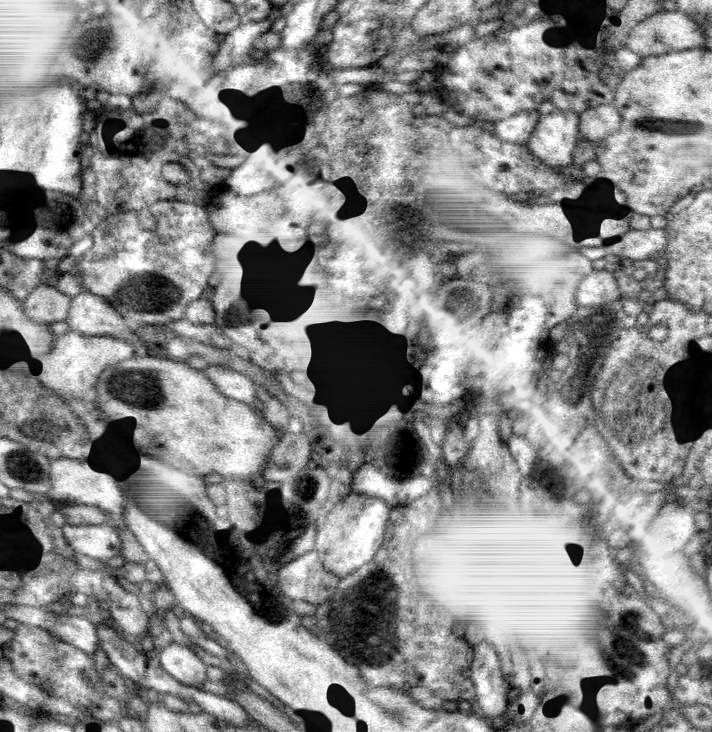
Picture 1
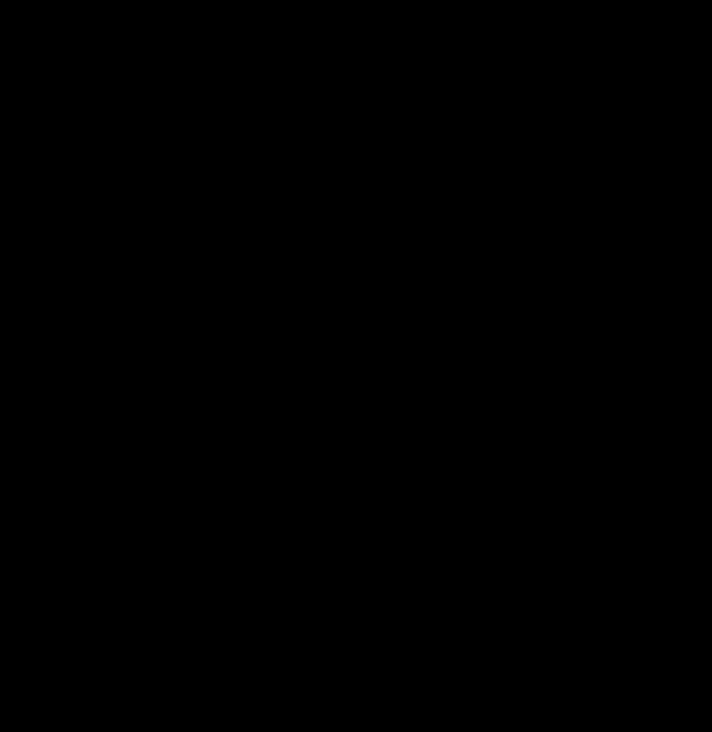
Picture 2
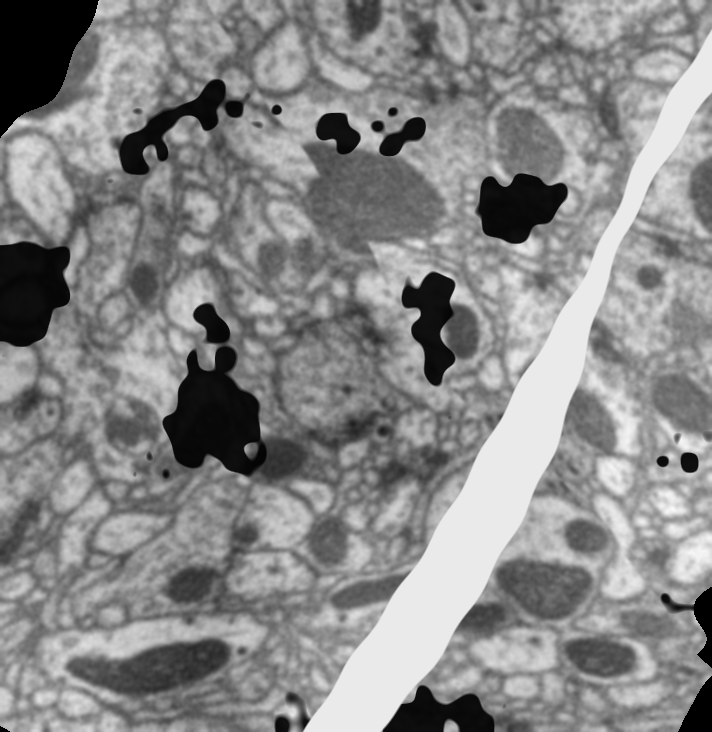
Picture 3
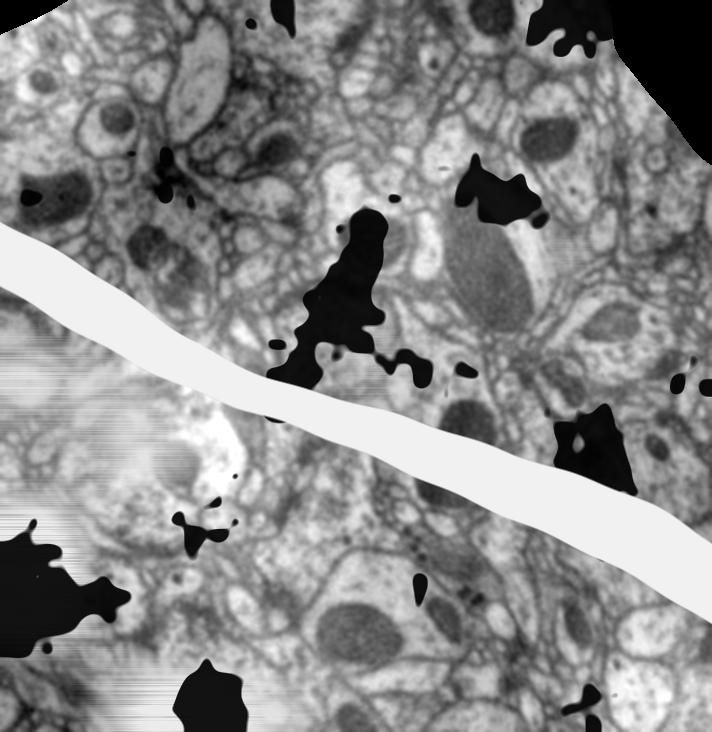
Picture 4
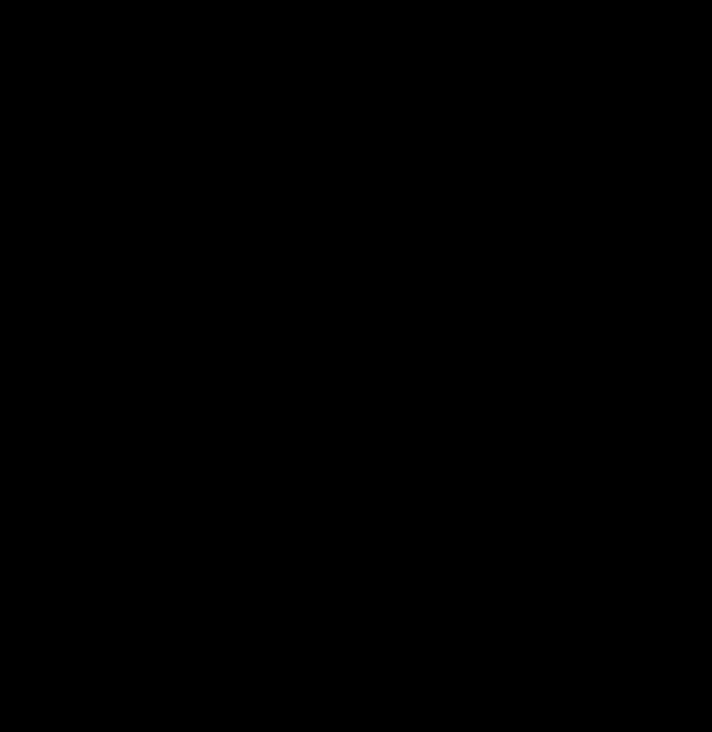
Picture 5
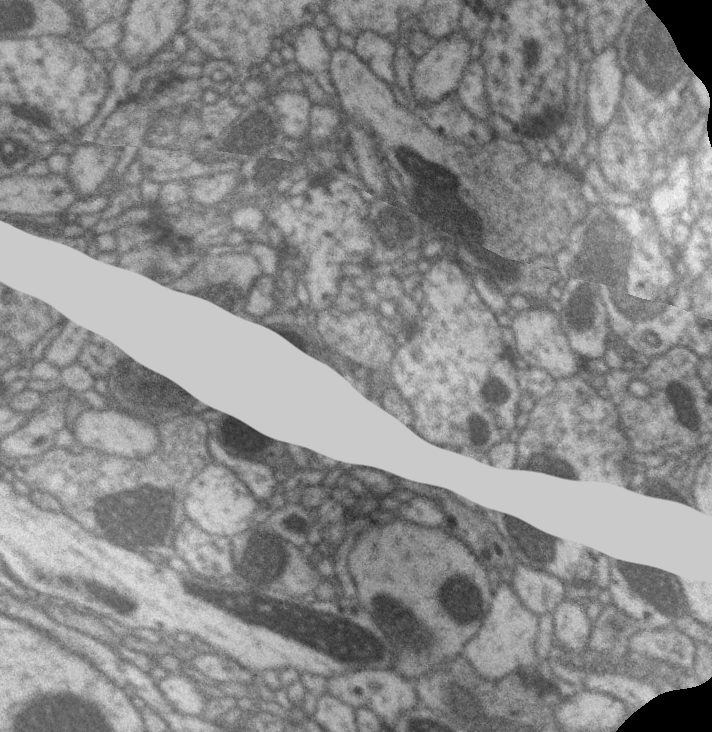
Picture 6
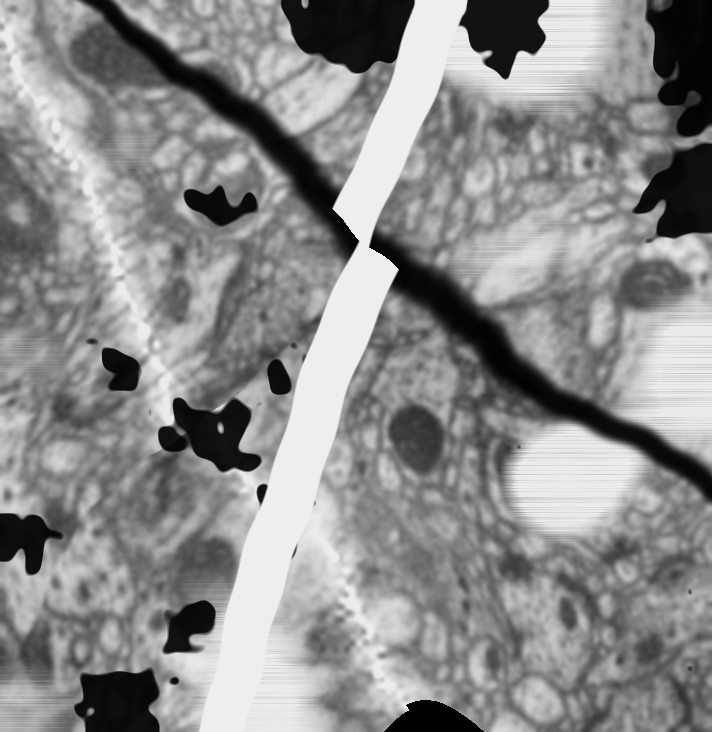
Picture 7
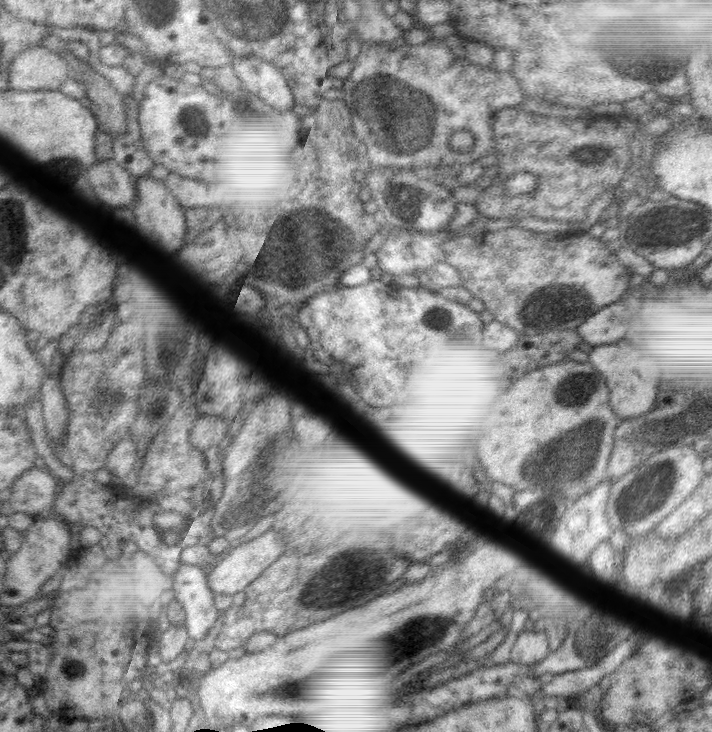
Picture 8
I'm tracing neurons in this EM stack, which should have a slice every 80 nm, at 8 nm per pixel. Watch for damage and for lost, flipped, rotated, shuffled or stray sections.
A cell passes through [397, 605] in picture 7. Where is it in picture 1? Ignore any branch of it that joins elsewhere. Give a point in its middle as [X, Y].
[91, 316]

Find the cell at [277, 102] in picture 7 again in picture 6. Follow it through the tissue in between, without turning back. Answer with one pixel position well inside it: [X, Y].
[155, 16]

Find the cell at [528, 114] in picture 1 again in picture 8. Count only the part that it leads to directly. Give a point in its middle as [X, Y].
[190, 194]

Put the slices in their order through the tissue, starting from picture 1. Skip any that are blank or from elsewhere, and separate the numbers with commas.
1, 6, 8, 3, 4, 7

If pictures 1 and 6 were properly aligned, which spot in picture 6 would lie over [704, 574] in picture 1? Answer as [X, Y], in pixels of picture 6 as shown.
[25, 174]

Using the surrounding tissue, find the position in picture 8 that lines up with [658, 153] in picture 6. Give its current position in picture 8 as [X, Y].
[324, 46]

